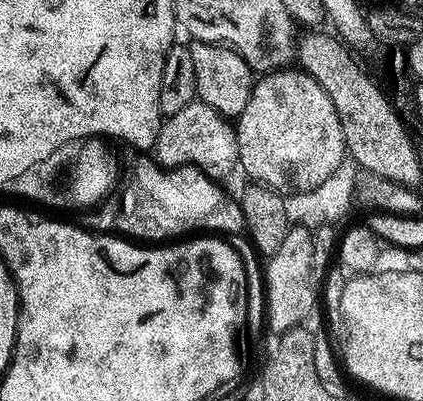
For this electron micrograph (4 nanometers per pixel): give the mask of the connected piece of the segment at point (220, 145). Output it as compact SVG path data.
M199 100L186 104L182 112L169 114L161 121L156 134L154 158L165 168L196 166L206 176L224 180L232 169L237 169L240 161L235 125L223 114L210 108L210 104Z

